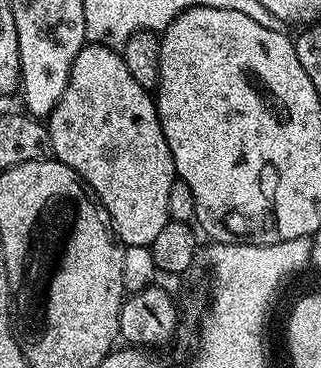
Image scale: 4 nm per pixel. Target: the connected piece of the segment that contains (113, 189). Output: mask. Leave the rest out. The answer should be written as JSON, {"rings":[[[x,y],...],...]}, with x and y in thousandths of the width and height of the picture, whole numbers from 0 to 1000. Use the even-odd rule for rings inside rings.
{"rings":[[[274,117],[227,160],[202,253],[140,329],[168,435],[202,443],[296,527],[336,603],[386,668],[467,671],[526,592],[526,508],[551,489],[539,421],[502,356],[480,261],[389,182],[380,141],[343,122]]]}

